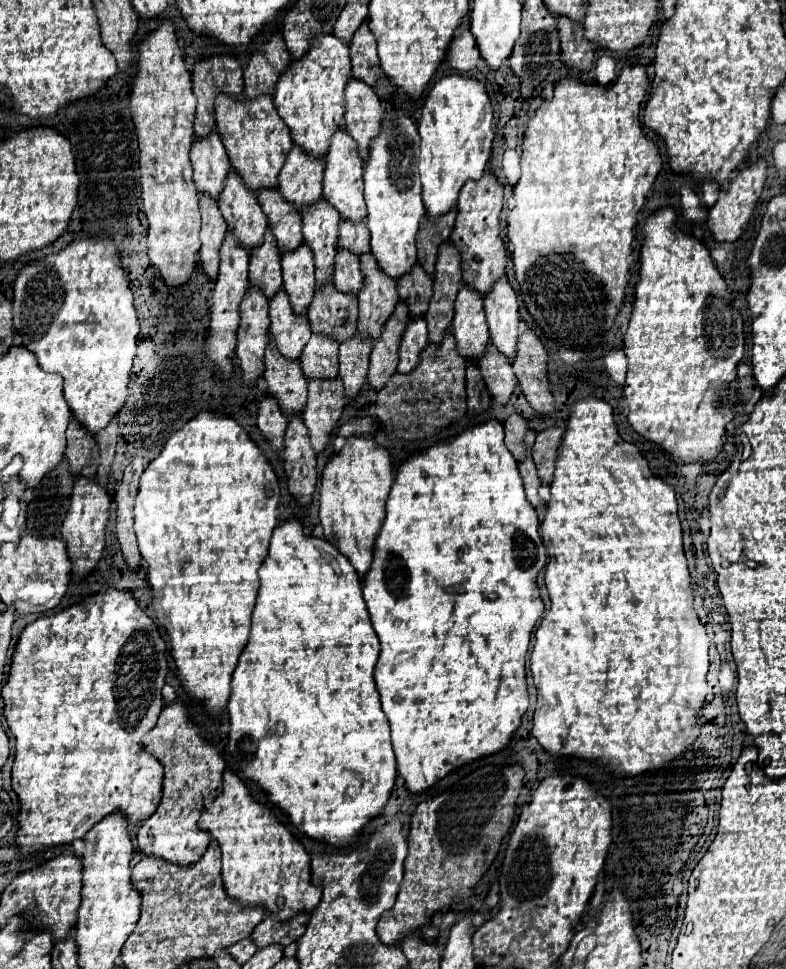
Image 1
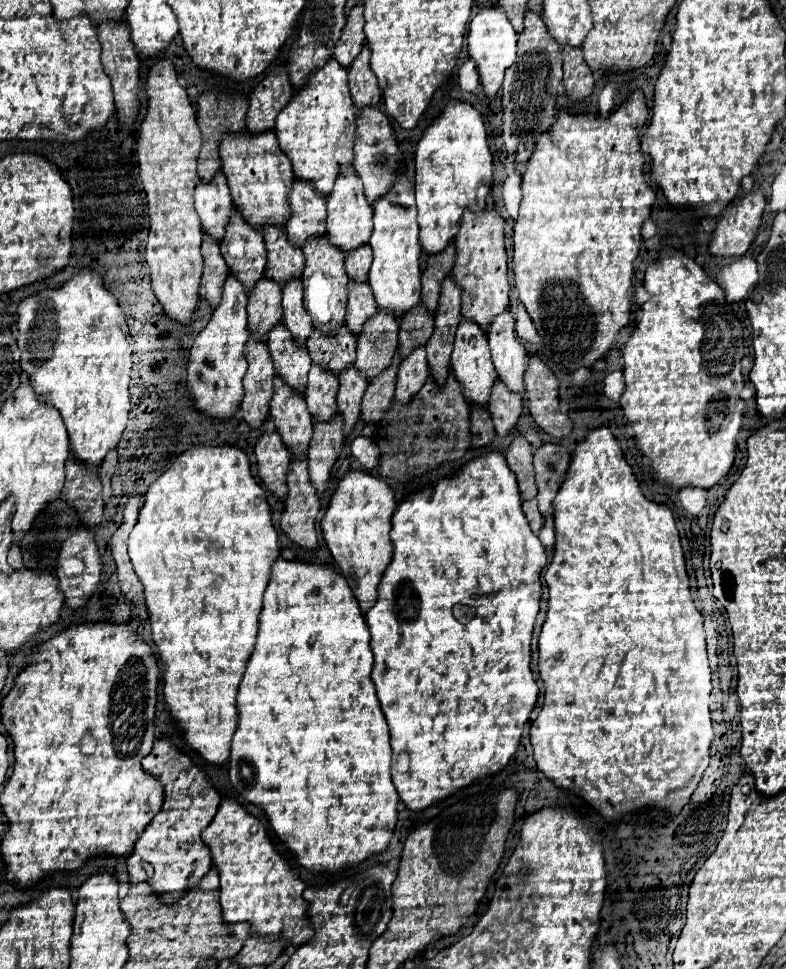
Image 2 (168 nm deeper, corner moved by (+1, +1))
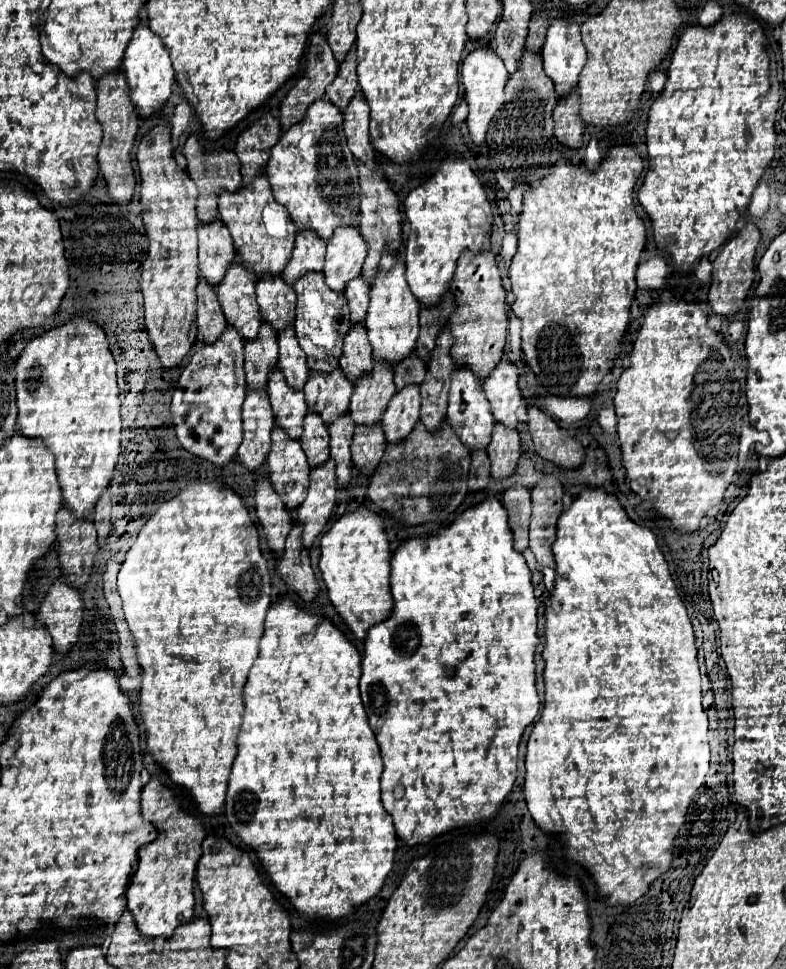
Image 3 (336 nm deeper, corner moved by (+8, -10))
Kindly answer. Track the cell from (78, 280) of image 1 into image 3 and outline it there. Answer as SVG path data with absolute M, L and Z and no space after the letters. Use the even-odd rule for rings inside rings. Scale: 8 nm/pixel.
M74 317L70 323L34 337L16 361L18 431L24 437L42 439L56 457L56 473L62 489L62 503L76 519L94 519L94 507L102 489L110 485L120 455L120 399L116 385L116 363L108 349L104 331L86 319Z

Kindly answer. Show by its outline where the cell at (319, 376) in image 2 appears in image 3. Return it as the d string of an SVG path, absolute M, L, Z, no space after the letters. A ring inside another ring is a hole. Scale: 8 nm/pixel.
M308 413L304 419L304 435L302 435L302 447L308 459L310 469L318 467L320 463L326 463L330 459L330 449L328 449L328 429L324 425L324 421L320 419L320 415L316 413Z

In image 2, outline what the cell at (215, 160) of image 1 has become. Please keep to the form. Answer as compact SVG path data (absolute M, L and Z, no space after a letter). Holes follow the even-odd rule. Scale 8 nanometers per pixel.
M219 168L211 182L199 178L195 186L195 210L201 218L203 228L217 240L223 240L225 226L233 210L233 198L229 194L227 180Z

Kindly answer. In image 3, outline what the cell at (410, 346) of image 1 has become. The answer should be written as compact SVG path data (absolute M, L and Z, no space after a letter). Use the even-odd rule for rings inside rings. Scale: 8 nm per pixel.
M408 385L396 393L384 413L380 425L386 435L386 443L404 441L420 419L420 387Z

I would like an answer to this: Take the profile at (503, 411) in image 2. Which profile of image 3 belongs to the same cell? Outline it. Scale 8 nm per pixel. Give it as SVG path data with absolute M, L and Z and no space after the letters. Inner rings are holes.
M496 423L492 433L492 443L488 447L488 457L492 463L492 477L506 479L516 473L520 459L520 437L518 431L508 431L508 427Z

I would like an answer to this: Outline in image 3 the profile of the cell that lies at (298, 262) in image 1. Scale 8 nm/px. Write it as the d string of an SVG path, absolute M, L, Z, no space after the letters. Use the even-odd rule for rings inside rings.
M288 327L278 335L278 345L280 345L278 367L280 371L284 371L284 379L288 379L290 387L302 391L304 379L308 379L308 365L306 365L306 355L298 345L294 327Z

